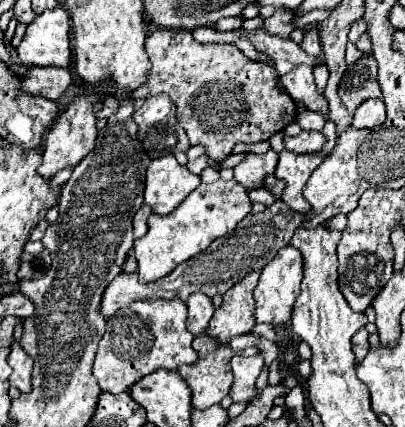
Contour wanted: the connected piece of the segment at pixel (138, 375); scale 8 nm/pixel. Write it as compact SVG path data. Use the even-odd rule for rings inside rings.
M178 298L172 302L132 302L108 318L106 334L94 360L94 376L104 392L128 392L138 380L160 368L178 370L182 364L194 364L198 356L190 346L192 338L186 330L186 304Z

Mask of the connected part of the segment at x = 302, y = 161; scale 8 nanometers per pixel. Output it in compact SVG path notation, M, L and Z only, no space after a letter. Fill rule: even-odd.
M288 150L280 152L280 160L276 166L276 178L286 182L282 200L298 212L308 212L308 202L302 196L302 188L306 186L312 170L320 166L324 160L324 152L314 152L314 154L292 154Z

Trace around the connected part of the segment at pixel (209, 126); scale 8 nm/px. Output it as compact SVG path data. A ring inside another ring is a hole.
M160 28L146 38L146 54L152 62L150 80L134 92L134 98L150 98L162 92L168 94L176 104L176 118L186 130L190 144L204 146L208 150L208 156L216 162L232 156L236 144L254 144L268 140L272 134L282 132L290 122L296 120L294 100L276 88L276 68L262 62L252 62L232 44L200 44L194 42L190 32L172 32Z

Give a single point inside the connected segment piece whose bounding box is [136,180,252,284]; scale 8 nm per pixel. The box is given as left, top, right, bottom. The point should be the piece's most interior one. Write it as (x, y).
(209, 212)

